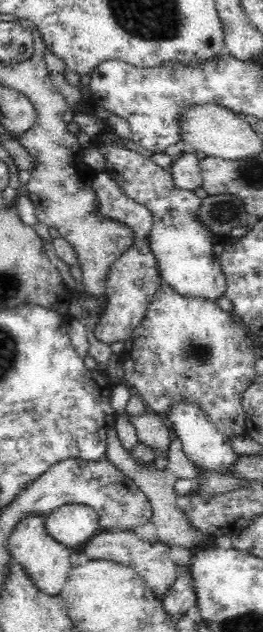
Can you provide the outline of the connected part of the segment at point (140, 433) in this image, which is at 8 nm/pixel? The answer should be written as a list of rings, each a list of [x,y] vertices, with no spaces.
[[[148,409],[145,414],[130,416],[129,421],[136,430],[139,443],[151,448],[168,450],[172,435],[164,416]]]

